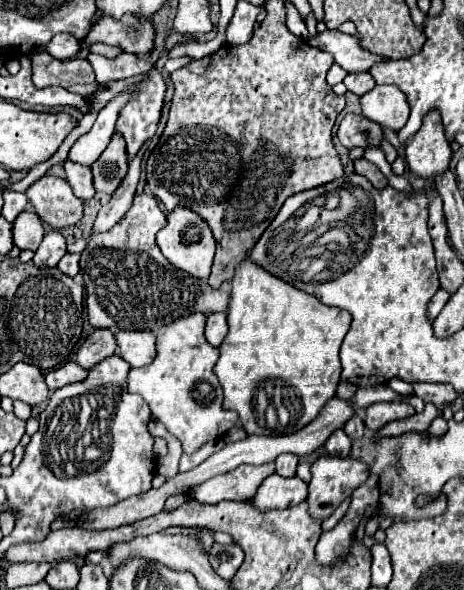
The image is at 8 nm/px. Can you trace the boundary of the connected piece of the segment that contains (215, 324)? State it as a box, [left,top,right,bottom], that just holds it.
[205,312,227,346]

